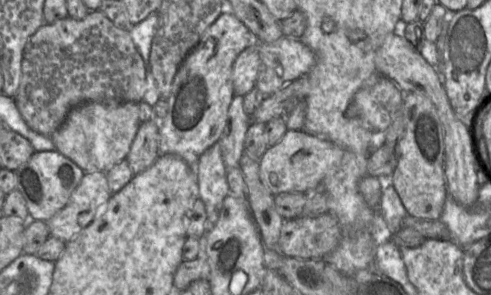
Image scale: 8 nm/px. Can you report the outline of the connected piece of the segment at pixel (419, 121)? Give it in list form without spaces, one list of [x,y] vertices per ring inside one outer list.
[[[405,93],[400,113],[403,118],[403,133],[396,146],[396,166],[390,176],[390,183],[408,215],[418,219],[439,220],[445,200],[450,196],[444,173],[442,123],[435,105],[423,93]]]

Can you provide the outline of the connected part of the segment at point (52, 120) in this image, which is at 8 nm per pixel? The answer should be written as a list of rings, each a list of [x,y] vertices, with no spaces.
[[[89,11],[81,20],[66,17],[51,24],[44,23],[27,41],[22,59],[21,79],[14,97],[18,110],[27,126],[33,131],[51,137],[63,124],[69,111],[86,102],[136,102],[143,100],[146,93],[146,70],[142,56],[135,47],[129,29],[115,26],[101,11]]]

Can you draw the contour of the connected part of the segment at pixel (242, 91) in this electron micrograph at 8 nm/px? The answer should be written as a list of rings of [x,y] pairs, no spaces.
[[[254,42],[243,50],[234,61],[232,68],[234,95],[244,97],[255,88],[260,66],[261,59],[257,44]]]

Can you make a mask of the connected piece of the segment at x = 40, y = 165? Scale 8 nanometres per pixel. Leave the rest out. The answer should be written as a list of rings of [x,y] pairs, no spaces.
[[[34,151],[32,156],[15,171],[16,189],[24,196],[29,220],[48,221],[68,203],[72,192],[83,178],[84,171],[60,152]]]

